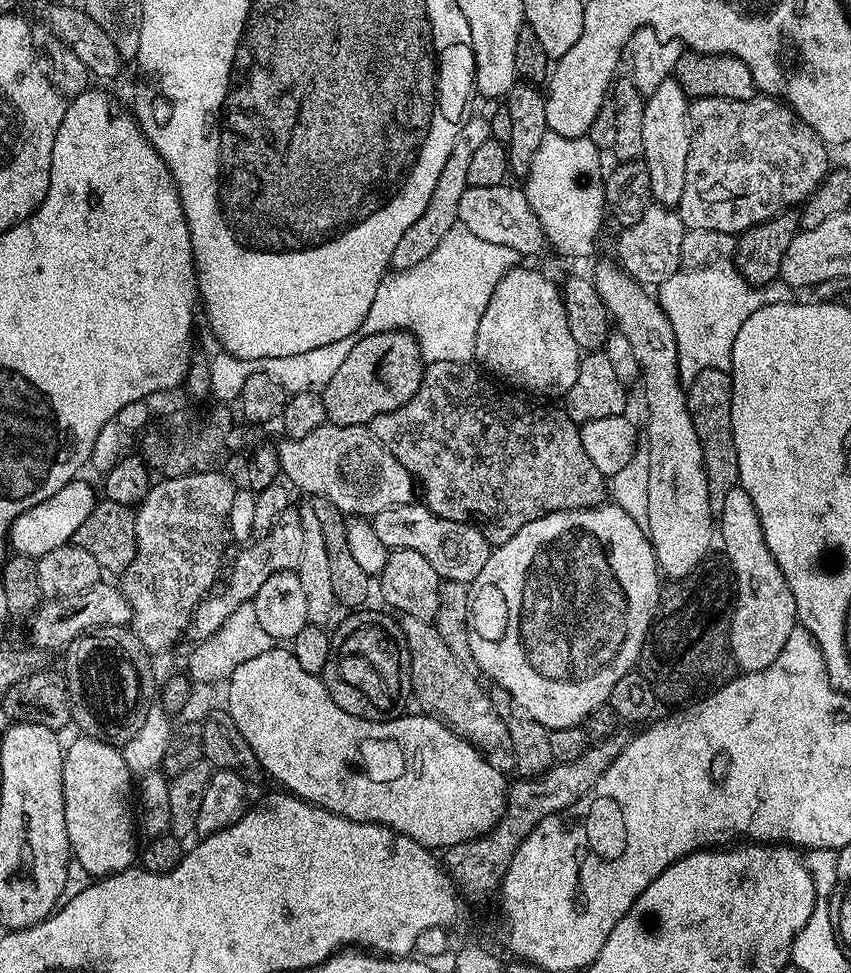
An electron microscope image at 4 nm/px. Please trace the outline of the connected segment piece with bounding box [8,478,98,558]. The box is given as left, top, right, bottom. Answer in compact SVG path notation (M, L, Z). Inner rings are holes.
M77 478L62 486L58 494L50 494L46 502L38 502L30 510L18 514L8 529L8 543L11 551L18 556L39 558L50 554L50 550L58 550L58 546L69 543L75 537L78 526L90 518L90 510L98 503L98 492L91 488L83 478Z

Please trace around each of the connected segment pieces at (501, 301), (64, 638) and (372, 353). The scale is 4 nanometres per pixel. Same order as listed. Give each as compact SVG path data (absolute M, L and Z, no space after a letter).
M513 266L498 282L486 314L478 322L475 359L506 383L513 384L508 385L513 389L537 392L540 396L567 396L574 378L578 378L582 349L570 334L558 284L532 268Z
M101 582L82 594L68 596L66 599L43 601L33 612L29 623L31 643L38 648L55 650L63 649L74 639L93 633L104 627L118 627L130 624L131 607L119 587Z
M398 331L361 335L351 350L344 354L342 366L334 370L334 378L330 378L324 387L322 395L327 423L366 426L378 418L378 414L406 406L422 382L425 367L426 361L422 358L418 342L410 333Z

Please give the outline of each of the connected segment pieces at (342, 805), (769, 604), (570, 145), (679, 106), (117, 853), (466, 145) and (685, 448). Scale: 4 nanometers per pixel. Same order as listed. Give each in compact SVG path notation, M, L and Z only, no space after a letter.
M273 646L270 650L266 650L266 653L268 656L258 654L260 660L250 658L250 662L242 662L242 666L237 667L240 672L234 670L228 677L226 710L234 718L234 726L238 726L238 730L244 728L244 731L241 732L242 738L246 738L250 750L254 750L256 761L260 764L261 769L265 773L268 771L280 783L277 785L281 789L287 790L291 795L309 804L316 805L317 808L324 808L327 812L345 816L347 820L361 820L367 824L381 824L387 828L393 828L396 832L406 834L406 838L414 838L414 842L418 842L423 848L429 850L437 850L436 848L447 850L455 844L484 836L500 821L500 815L503 814L505 806L505 773L494 770L494 766L490 766L490 762L486 762L484 755L473 744L467 744L447 724L442 724L427 714L415 714L416 716L401 714L394 720L363 720L354 714L346 714L336 705L334 698L330 698L323 679L302 670L298 658L292 660L294 656L292 652L290 655L284 656L284 646Z
M738 486L726 494L726 503L718 513L718 540L724 543L726 560L734 573L731 659L736 660L741 673L766 670L782 654L782 646L786 646L786 638L790 638L798 621L794 594L790 594L790 586L766 546L758 510L754 510L754 502L750 502L744 488Z
M549 132L542 138L542 146L532 159L526 177L526 191L528 201L538 218L542 222L544 234L549 245L552 244L564 256L588 256L596 248L596 239L600 236L600 226L606 220L606 205L604 202L605 169L600 169L601 149L594 146L587 138L571 140L560 136L556 132Z
M670 78L654 90L654 94L646 97L644 113L642 114L642 150L646 170L650 170L650 190L655 203L666 208L675 209L682 198L682 190L686 190L686 154L690 154L690 134L688 126L688 106L690 98L682 90L682 86L675 78Z
M86 735L78 736L72 744L65 747L64 762L63 762L63 798L64 798L64 813L66 814L66 830L69 849L73 859L80 864L81 868L92 875L92 878L103 878L106 876L116 875L119 872L124 872L125 869L131 867L137 859L138 848L136 852L136 832L138 836L138 826L136 823L136 812L134 809L134 777L126 766L123 751L115 745L98 742L97 739L90 739Z
M480 116L474 117L473 120L472 117L465 119L464 123L456 129L454 150L448 152L446 166L442 166L442 174L438 174L438 183L434 185L434 194L430 194L430 202L426 206L422 218L418 218L418 222L414 222L414 226L410 226L410 230L406 230L406 234L402 234L398 246L394 249L391 267L395 271L405 272L410 270L410 266L418 266L418 262L422 262L422 258L430 258L430 254L438 246L438 242L442 242L442 237L450 229L457 227L460 218L458 202L462 202L462 194L469 188L466 173L469 170L471 158L481 148L482 142L491 139L492 126L485 117L484 120Z
M619 263L600 264L596 268L594 283L609 317L615 327L630 341L634 358L638 358L640 380L644 384L644 404L648 407L648 441L646 447L650 454L650 498L648 499L648 538L656 555L659 571L673 581L689 576L692 571L705 563L708 551L714 544L714 513L708 497L706 470L702 458L702 442L694 434L694 422L690 418L688 398L680 379L678 366L678 342L670 318L662 310L657 297L640 289L641 281L633 278L620 267Z

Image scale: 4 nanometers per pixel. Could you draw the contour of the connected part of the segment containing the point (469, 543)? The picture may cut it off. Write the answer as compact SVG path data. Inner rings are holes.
M424 505L420 510L424 512L424 516L396 516L396 512L400 512L400 506L387 509L388 516L382 513L382 516L373 517L378 521L378 524L372 524L374 528L378 528L376 535L402 534L402 544L406 544L406 549L422 554L430 566L434 567L441 581L462 581L471 584L489 561L492 545L472 524L442 519Z

